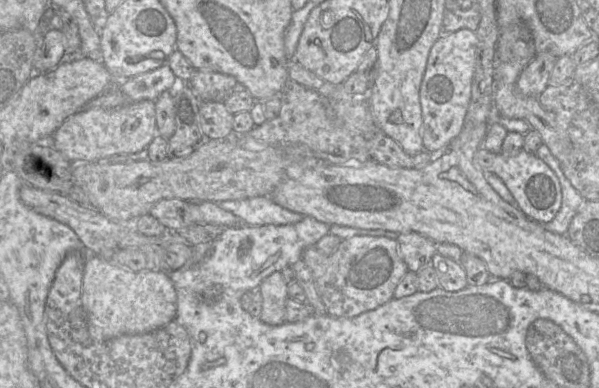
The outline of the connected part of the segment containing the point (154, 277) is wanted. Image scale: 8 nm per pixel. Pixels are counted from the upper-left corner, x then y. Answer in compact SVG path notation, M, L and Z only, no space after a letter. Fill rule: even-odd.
M89 256L84 267L82 304L87 317L89 334L98 341L105 341L123 334L144 334L170 323L177 314L177 292L169 271L132 271L108 258Z

